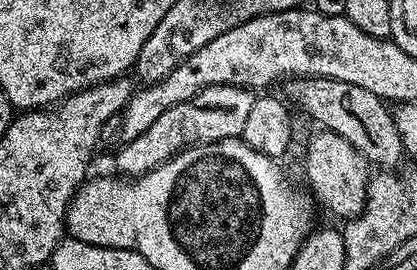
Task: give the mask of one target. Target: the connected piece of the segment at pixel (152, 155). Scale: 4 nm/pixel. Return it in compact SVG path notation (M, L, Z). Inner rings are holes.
M214 85L202 89L193 99L185 103L177 103L177 107L169 107L165 115L160 115L157 123L145 131L145 135L137 135L137 139L126 142L123 150L115 157L115 165L120 174L134 179L148 173L165 163L182 149L192 145L208 145L214 141L224 141L230 137L242 138L249 111L253 107L256 94L250 89L233 87L232 85Z

